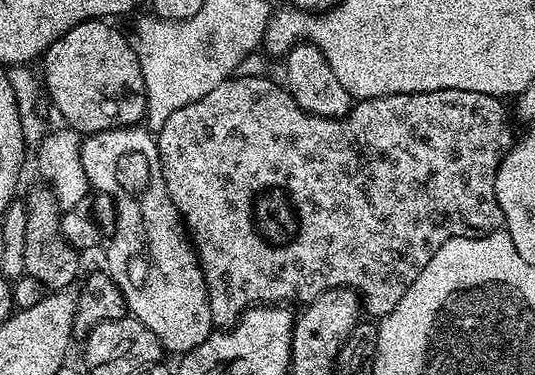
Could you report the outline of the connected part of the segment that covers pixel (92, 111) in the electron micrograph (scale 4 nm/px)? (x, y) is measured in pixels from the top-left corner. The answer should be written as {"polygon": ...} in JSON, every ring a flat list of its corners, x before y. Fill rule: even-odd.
{"polygon":[[106,19,81,22,73,26,73,30,61,34,61,38,49,45,41,57,41,84,46,95,47,92,51,95,56,110,67,119,64,120,66,127,73,128,80,134,135,126,147,114,145,79,142,78,141,66,138,65,136,45,130,39,127,41,111,24,114,23]]}

